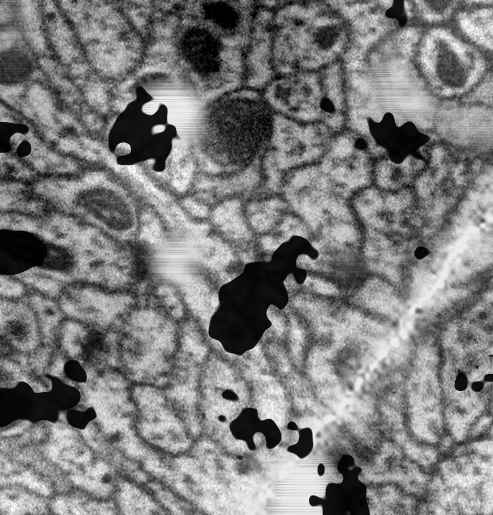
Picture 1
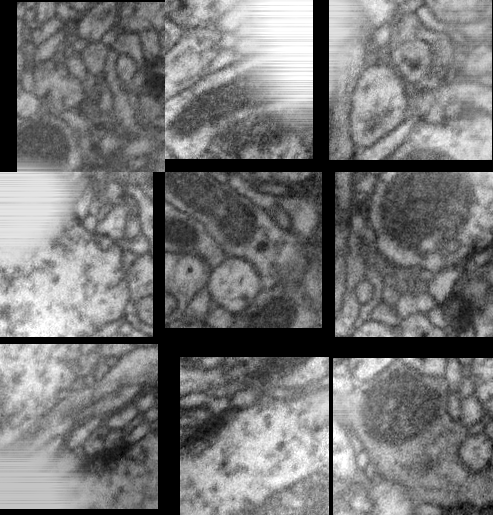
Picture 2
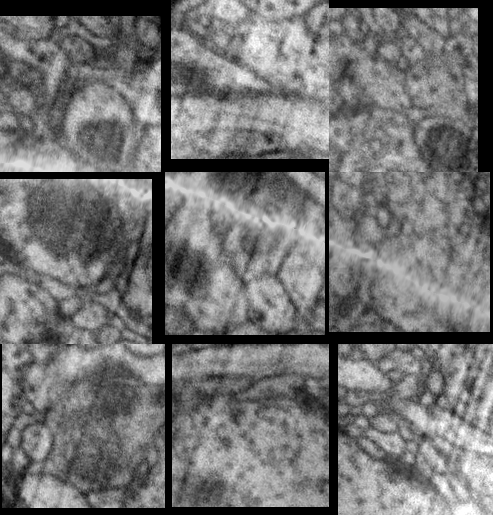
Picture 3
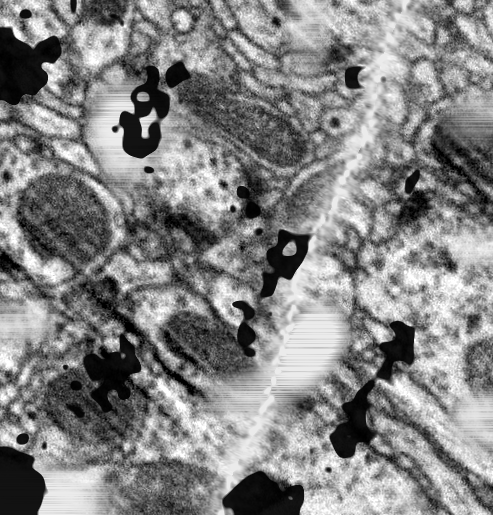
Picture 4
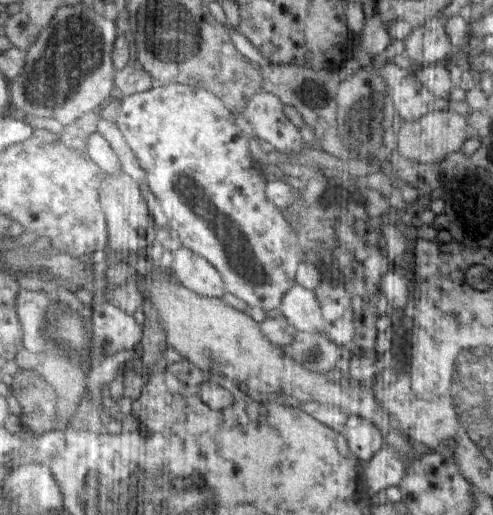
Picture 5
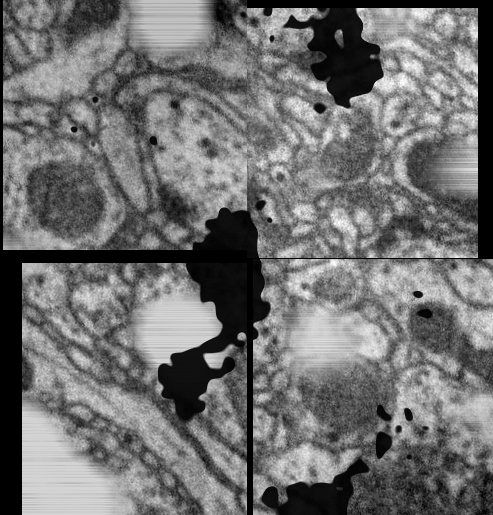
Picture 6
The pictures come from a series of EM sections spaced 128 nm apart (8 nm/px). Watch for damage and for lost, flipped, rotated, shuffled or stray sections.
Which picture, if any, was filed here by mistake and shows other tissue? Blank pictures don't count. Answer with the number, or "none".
1

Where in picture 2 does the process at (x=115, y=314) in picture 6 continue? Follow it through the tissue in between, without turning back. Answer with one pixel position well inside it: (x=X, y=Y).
(x=182, y=275)

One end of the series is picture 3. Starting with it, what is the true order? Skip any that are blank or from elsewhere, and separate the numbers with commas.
3, 2, 4, 6, 5

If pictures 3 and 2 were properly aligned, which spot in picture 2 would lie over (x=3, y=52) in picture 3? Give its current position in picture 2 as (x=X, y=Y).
(x=474, y=27)

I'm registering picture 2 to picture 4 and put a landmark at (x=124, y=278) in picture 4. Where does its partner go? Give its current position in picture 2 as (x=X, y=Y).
(x=371, y=261)

